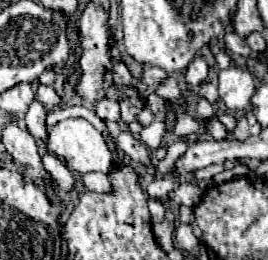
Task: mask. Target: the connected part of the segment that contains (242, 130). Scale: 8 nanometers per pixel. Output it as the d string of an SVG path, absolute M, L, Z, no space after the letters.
M238 111L238 113L236 113L238 127L234 129L234 133L232 133L232 135L234 135L238 141L244 141L244 139L248 137L248 121L246 121L246 117L244 117L244 115L246 115L246 111Z

